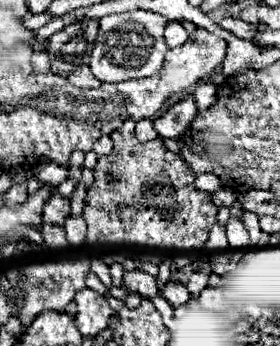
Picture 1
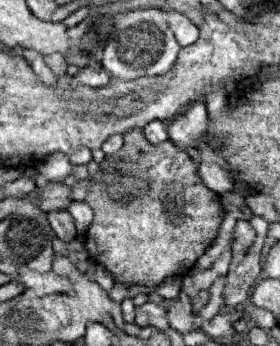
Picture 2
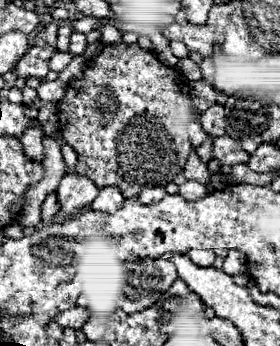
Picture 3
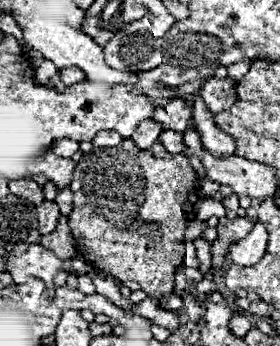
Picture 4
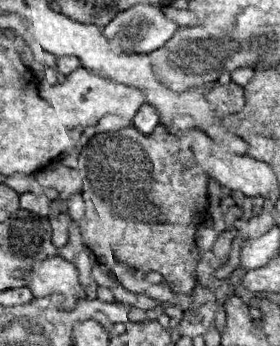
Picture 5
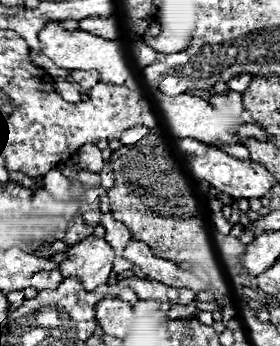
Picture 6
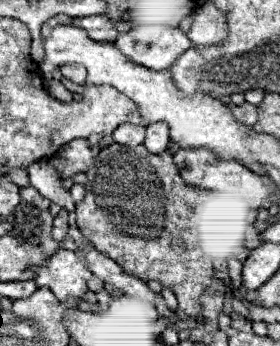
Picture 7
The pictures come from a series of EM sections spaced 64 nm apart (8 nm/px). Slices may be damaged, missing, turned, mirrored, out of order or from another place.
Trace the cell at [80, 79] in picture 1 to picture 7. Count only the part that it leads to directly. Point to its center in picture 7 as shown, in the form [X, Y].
[72, 71]

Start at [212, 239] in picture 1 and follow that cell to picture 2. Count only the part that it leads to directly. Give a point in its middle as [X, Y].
[223, 243]

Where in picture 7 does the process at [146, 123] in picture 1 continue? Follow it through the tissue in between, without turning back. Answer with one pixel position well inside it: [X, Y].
[158, 141]

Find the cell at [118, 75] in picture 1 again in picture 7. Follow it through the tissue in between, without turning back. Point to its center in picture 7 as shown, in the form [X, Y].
[157, 46]

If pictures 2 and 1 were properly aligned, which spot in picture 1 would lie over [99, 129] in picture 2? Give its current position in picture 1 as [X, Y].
[89, 129]

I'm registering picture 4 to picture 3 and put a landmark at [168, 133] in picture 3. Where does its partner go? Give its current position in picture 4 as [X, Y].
[92, 203]

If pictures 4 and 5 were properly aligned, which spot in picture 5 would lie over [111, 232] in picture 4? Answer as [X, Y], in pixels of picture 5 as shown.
[120, 218]

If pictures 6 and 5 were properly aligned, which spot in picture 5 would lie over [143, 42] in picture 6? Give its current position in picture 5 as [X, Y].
[169, 14]

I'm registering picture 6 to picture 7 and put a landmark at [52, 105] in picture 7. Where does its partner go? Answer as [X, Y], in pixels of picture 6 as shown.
[66, 108]

